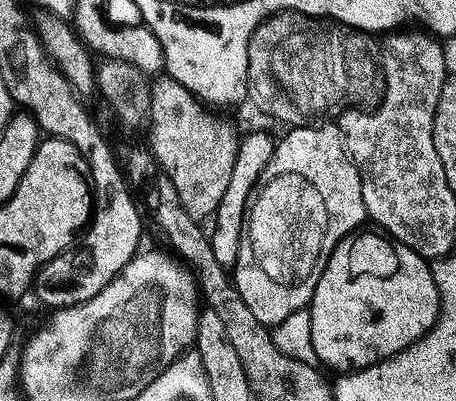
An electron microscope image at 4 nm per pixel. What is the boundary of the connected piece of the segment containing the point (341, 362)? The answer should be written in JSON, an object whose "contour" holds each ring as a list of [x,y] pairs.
{"contour":[[[368,231],[347,236],[334,249],[315,283],[316,293],[310,305],[314,350],[320,364],[324,368],[333,368],[336,374],[361,372],[384,360],[393,360],[427,336],[440,320],[440,291],[433,265],[387,235]]]}

